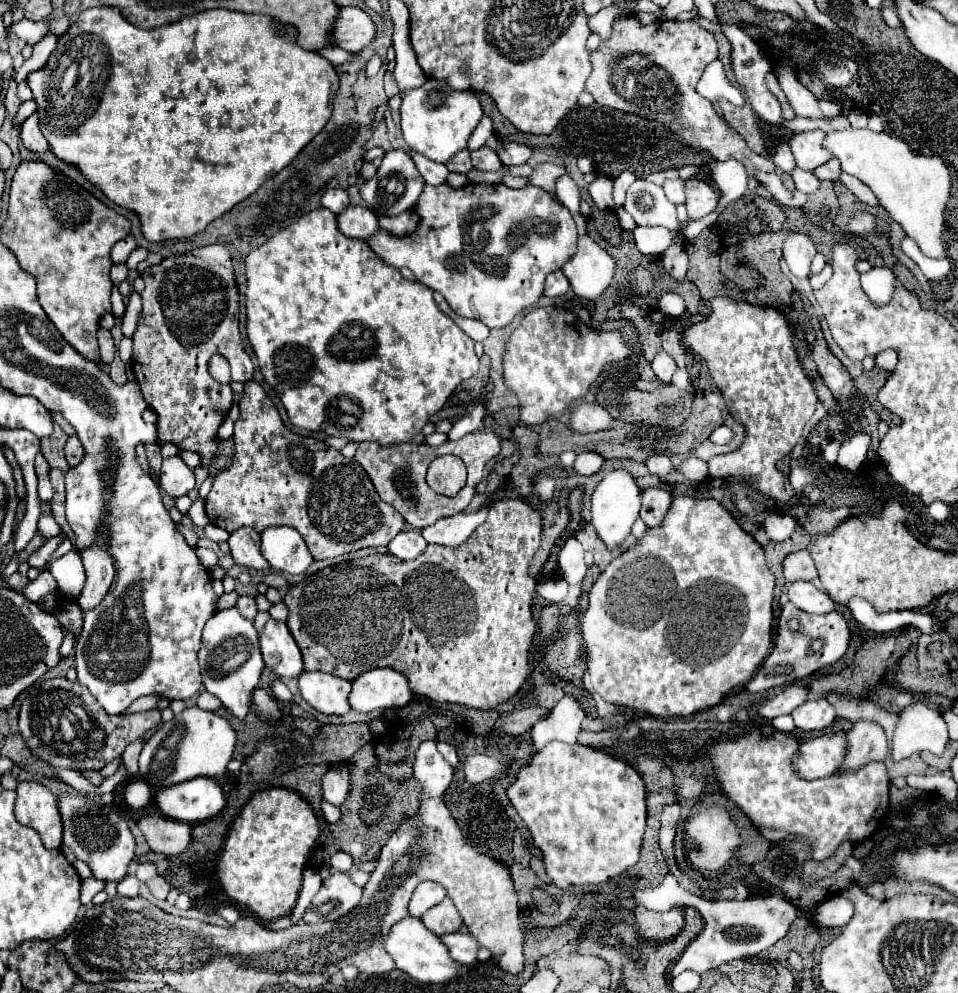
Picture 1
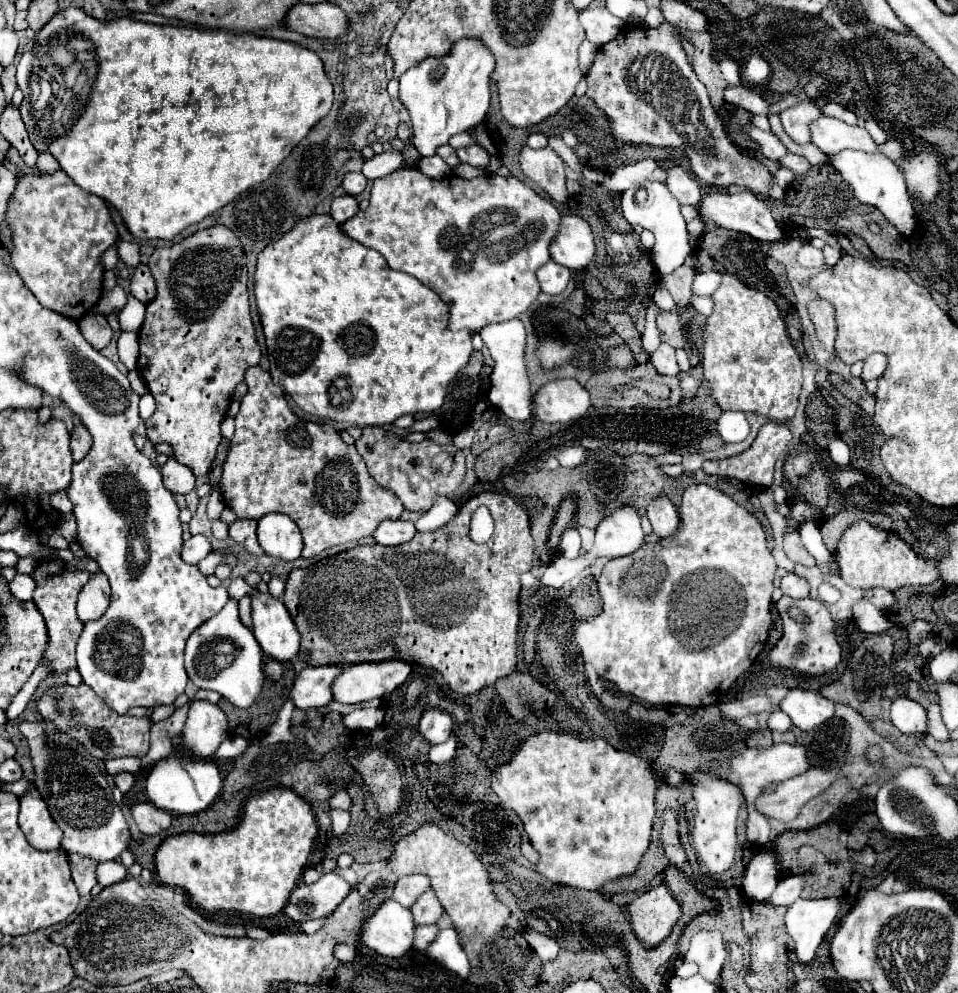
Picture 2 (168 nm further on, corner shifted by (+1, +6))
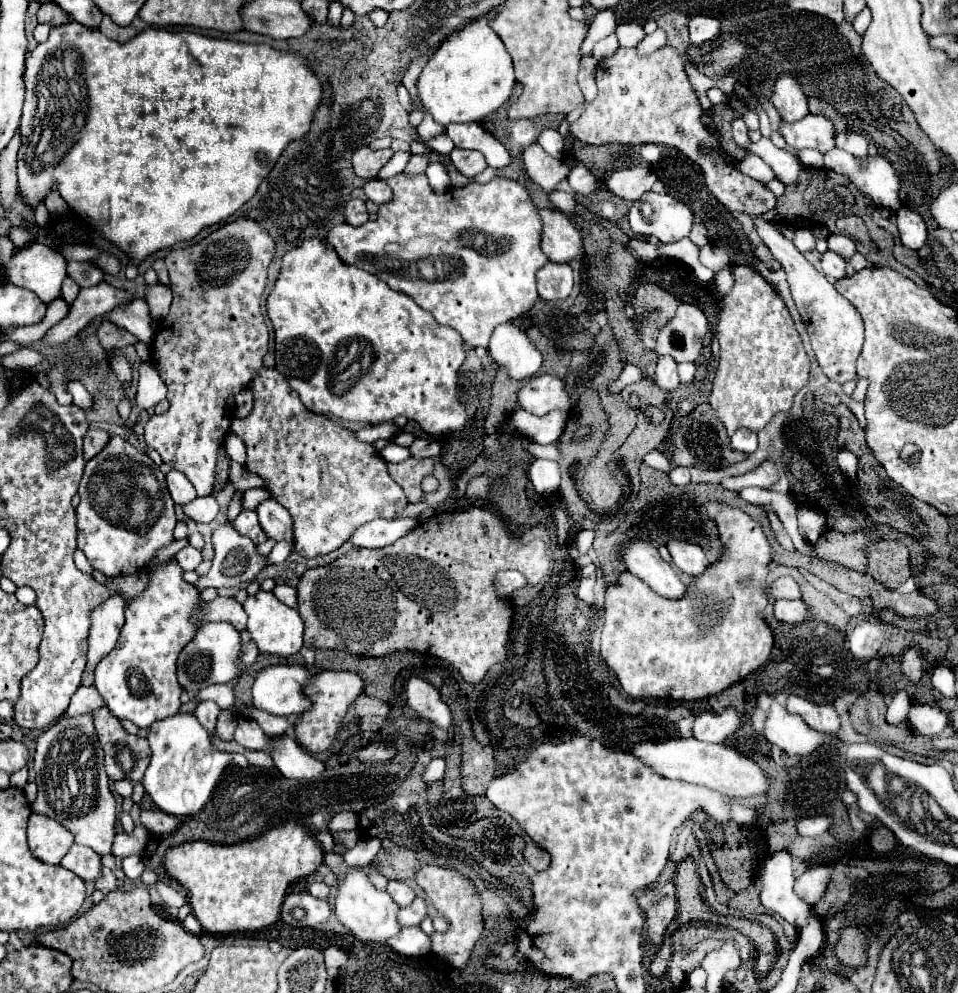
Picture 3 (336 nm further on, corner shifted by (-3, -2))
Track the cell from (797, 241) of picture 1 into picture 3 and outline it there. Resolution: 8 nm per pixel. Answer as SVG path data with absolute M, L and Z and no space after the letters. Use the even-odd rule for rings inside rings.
M830 250L822 254L822 262L820 264L822 264L822 272L826 276L830 276L830 278L836 278L836 280L846 274L846 266L848 266L838 254L834 254Z

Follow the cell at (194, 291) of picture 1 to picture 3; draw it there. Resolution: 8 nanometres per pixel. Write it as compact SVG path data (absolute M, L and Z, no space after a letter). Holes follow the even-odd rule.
M236 220L220 226L194 246L172 250L164 262L170 276L170 290L174 294L170 314L158 322L150 342L152 366L168 388L170 410L162 416L152 416L144 426L144 440L154 448L166 464L182 472L198 496L212 494L214 468L218 450L226 440L234 420L234 396L250 386L264 364L268 352L268 328L260 312L260 298L266 286L266 268L274 254L274 242L258 224L250 220Z

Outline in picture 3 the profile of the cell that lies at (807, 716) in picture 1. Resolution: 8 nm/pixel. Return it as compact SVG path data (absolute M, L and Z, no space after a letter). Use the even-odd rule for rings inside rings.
M792 694L792 696L788 696L786 710L802 716L804 722L818 732L824 732L824 734L836 734L838 732L838 726L840 726L838 714L836 714L834 706L830 706L830 704L812 704L806 698Z

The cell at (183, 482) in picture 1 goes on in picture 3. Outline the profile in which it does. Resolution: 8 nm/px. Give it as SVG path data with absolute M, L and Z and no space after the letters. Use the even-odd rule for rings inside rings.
M170 470L166 474L166 484L170 490L170 496L176 504L188 504L196 498L196 490L190 484L190 480L186 480L186 476L178 470Z

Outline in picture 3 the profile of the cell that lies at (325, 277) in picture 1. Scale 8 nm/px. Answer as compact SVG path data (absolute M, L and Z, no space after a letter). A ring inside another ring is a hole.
M310 238L284 254L266 310L276 336L276 370L288 378L290 388L298 392L310 412L368 426L406 416L416 420L428 434L464 428L468 416L456 400L456 382L466 354L458 332L438 324L408 294L396 292L378 276L342 262L326 240Z

